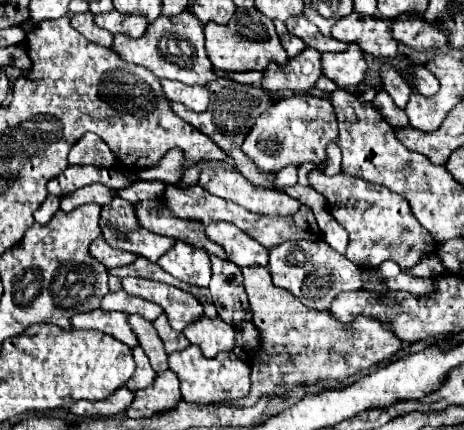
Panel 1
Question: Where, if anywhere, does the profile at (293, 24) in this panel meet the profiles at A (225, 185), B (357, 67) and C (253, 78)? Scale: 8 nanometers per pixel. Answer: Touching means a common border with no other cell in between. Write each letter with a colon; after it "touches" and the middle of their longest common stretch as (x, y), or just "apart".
A: apart
B: touches (335, 52)
C: apart

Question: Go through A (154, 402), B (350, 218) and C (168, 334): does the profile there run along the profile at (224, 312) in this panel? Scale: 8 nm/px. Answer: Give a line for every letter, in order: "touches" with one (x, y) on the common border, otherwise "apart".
A: apart
B: apart
C: apart

